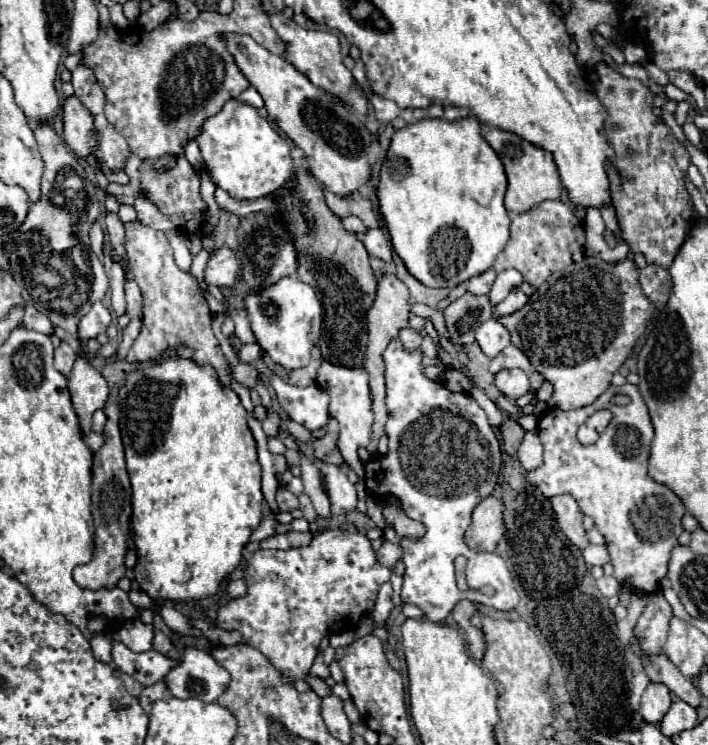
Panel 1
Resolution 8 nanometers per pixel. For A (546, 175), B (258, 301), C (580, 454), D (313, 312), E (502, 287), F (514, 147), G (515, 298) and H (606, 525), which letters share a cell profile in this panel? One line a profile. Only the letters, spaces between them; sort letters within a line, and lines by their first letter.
A F
B D
C H
E
G

